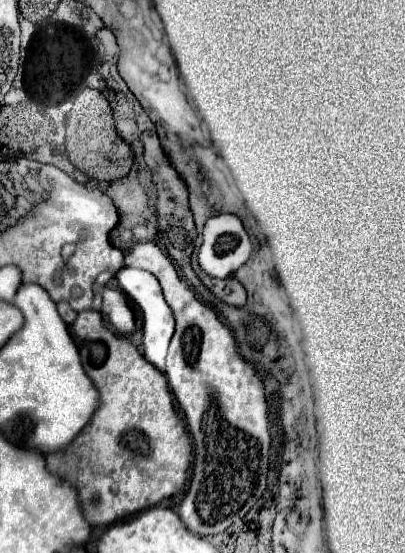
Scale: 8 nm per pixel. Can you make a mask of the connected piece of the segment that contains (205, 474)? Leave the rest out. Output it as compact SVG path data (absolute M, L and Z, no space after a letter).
M133 243L125 253L125 267L153 273L175 315L175 333L167 353L165 377L185 413L195 443L189 489L177 505L179 519L197 535L221 533L241 519L265 491L271 439L263 383L255 375L255 369L239 357L229 329L209 307L195 299L189 285L179 279L171 259L155 243Z

